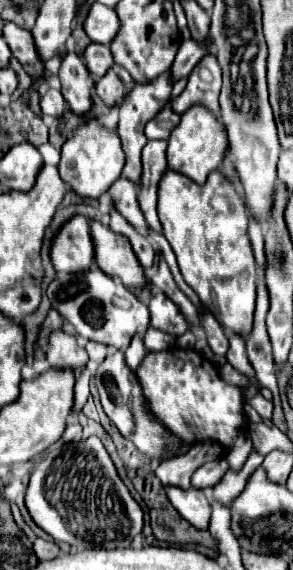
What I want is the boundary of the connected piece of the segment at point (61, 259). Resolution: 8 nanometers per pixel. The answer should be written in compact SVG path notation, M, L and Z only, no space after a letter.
M74 216L52 242L52 264L58 272L82 272L94 262L94 242L90 234L90 220Z

